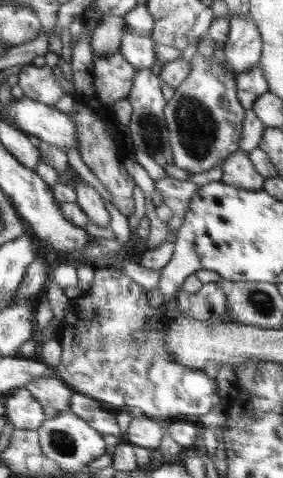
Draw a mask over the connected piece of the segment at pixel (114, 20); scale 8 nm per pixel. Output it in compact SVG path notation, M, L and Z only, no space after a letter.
M124 16L103 17L90 35L93 55L109 56L117 52L120 48L125 24Z

